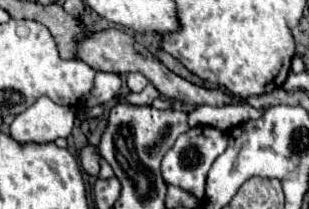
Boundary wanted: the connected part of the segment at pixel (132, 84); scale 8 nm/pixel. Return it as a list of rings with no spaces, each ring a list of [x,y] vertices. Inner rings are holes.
[[[139,72],[127,74],[127,86],[129,86],[131,92],[141,92],[141,90],[147,86],[147,82],[149,82],[149,80],[147,80],[143,74],[139,74]]]

